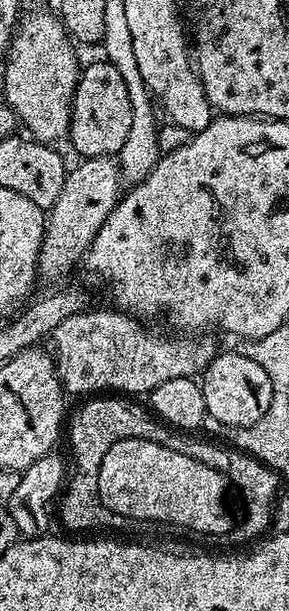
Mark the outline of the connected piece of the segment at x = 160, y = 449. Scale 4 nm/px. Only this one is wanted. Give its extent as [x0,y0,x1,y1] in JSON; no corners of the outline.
[98,440,234,535]

